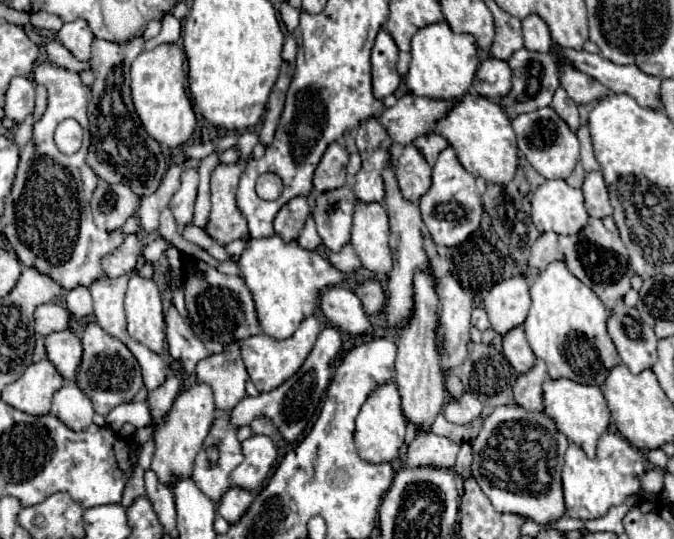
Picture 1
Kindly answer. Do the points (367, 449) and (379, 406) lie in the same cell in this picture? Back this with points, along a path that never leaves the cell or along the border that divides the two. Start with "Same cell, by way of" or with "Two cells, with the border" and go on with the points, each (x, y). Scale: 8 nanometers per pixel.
Same cell, by way of (368, 441)

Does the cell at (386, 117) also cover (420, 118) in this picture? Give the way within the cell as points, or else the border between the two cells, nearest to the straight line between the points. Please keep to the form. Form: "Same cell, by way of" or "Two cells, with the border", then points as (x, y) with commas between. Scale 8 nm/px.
Same cell, by way of (406, 114)

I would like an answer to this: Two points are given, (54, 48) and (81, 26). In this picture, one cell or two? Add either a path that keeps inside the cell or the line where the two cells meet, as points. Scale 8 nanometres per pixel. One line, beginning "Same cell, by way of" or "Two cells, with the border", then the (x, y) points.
Two cells, with the border (55, 38), (60, 40), (76, 59), (89, 62)

